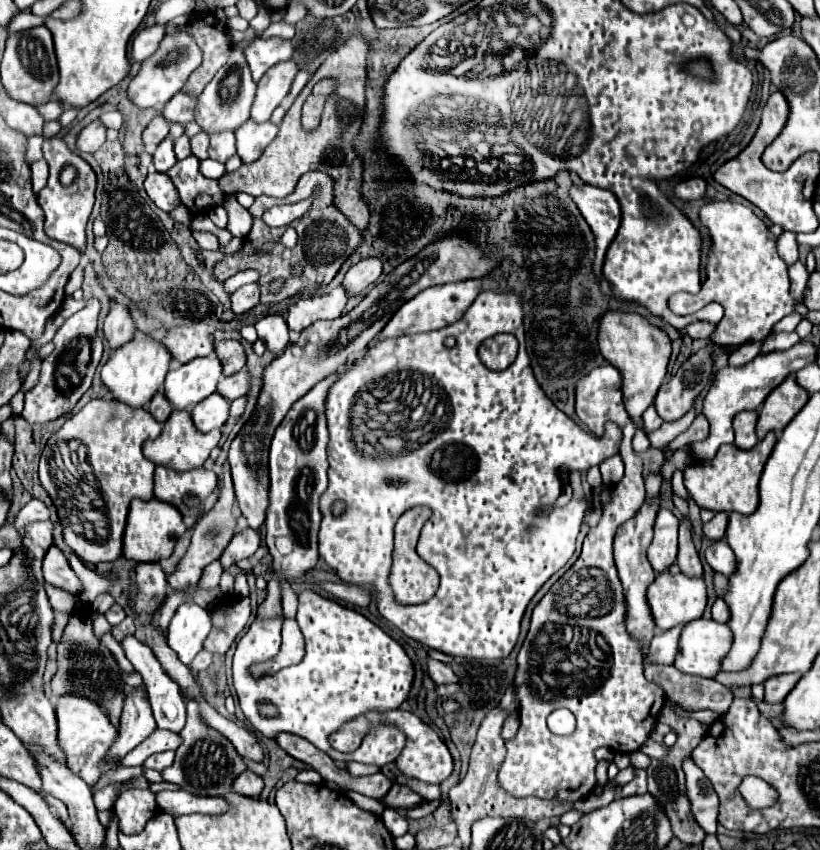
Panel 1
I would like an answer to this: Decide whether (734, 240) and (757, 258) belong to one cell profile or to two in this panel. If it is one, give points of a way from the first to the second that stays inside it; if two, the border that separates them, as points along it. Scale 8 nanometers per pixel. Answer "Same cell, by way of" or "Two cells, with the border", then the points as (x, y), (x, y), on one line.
Same cell, by way of (735, 241)

